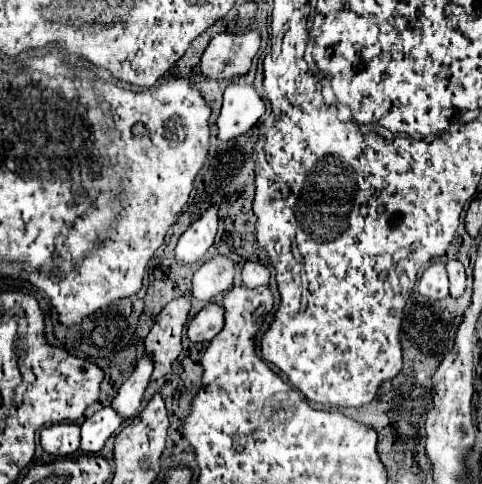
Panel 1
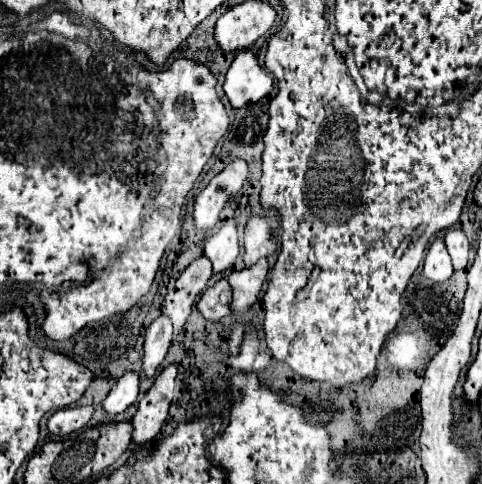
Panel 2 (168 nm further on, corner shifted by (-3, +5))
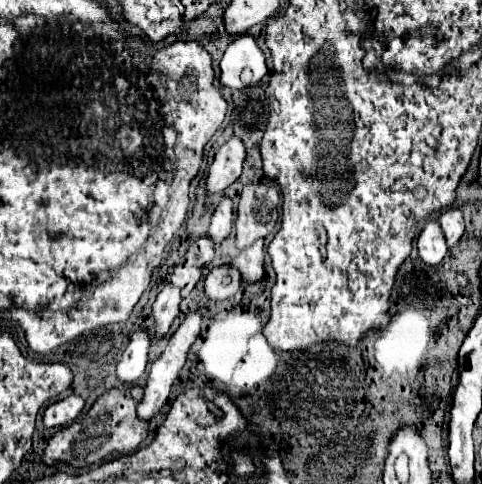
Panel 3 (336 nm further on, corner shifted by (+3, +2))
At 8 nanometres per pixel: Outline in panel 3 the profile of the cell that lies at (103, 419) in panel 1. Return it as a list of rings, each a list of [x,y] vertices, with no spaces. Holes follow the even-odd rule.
[[[140,327],[130,335],[130,343],[116,369],[120,385],[132,385],[140,379],[140,375],[146,371],[150,345],[152,345],[152,333],[148,329]]]

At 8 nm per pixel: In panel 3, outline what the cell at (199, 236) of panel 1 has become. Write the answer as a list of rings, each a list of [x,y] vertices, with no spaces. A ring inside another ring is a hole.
[[[238,137],[228,139],[224,145],[214,155],[214,163],[210,165],[208,171],[208,193],[220,193],[224,191],[232,181],[236,181],[242,173],[242,163],[244,163],[246,151],[244,143]]]

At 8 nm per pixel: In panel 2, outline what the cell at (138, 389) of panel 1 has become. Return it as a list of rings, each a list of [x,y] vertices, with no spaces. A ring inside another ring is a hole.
[[[158,316],[146,330],[142,376],[148,380],[156,374],[168,348],[172,344],[172,322],[166,316]]]

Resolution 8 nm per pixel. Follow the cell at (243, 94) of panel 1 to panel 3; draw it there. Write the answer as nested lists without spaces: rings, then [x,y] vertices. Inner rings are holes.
[[[248,33],[238,35],[224,51],[220,61],[220,81],[230,89],[242,89],[258,83],[266,73],[266,57]]]

